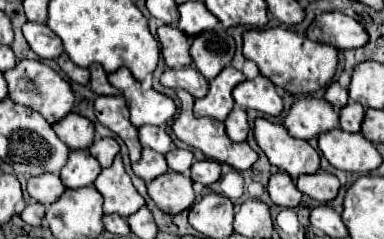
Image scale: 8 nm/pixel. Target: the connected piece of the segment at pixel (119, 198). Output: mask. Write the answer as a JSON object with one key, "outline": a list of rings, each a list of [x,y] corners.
{"outline":[[[116,155],[114,163],[108,169],[102,169],[98,179],[94,181],[94,187],[104,197],[104,213],[106,215],[118,213],[120,217],[126,219],[128,215],[136,213],[144,205],[144,199],[134,189],[120,155]]]}

